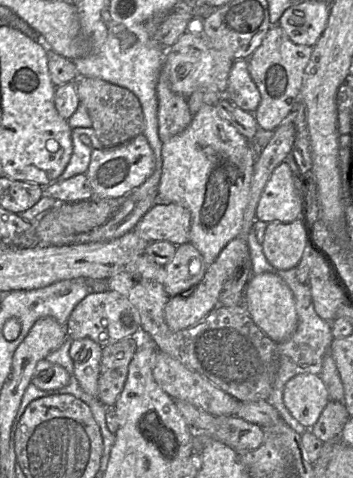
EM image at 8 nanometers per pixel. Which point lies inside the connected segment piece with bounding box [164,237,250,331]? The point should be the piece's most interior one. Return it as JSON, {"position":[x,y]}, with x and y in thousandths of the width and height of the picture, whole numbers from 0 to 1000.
{"position":[530,646]}

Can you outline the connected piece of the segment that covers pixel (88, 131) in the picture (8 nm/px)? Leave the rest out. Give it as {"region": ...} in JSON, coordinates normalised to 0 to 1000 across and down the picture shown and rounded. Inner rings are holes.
{"region":[[[261,266],[204,270],[201,289],[207,301],[201,331],[159,381],[190,377],[218,364],[241,364],[249,356],[263,314],[295,312]],[[229,282],[244,282],[255,291],[252,303],[229,297]]]}

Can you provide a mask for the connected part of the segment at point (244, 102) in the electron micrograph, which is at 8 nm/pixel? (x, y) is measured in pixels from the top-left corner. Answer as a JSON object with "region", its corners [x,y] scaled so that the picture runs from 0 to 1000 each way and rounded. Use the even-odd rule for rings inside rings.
{"region":[[[677,123],[660,130],[646,161],[640,197],[635,199],[686,230],[722,234],[739,201],[705,153],[703,123]]]}

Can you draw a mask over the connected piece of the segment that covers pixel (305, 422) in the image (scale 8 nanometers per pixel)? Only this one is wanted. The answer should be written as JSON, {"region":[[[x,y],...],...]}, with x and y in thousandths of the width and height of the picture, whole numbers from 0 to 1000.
{"region":[[[853,780],[805,808],[805,847],[861,893],[878,897],[926,847],[932,824],[904,785]]]}

